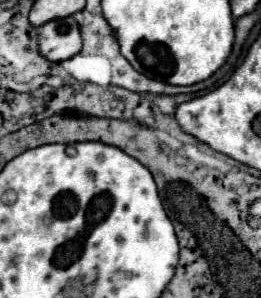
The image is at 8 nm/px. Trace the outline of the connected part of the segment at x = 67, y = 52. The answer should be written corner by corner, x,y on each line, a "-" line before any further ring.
74,16
62,18
62,20
52,20
44,26
38,28
40,36
40,52
50,60
50,62
62,62
72,56
76,56
82,48
80,40
80,28

